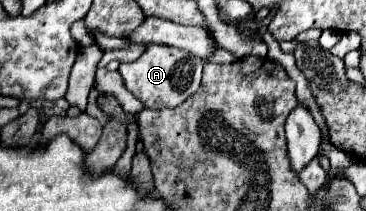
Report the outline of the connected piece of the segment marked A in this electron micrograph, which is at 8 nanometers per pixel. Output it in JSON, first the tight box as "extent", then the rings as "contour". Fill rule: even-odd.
{"extent":[118,44,204,110],"contour":[[[150,44],[136,62],[120,64],[118,72],[122,74],[126,90],[132,92],[140,102],[144,102],[146,108],[162,110],[162,108],[176,108],[184,100],[188,100],[192,94],[198,92],[200,78],[202,78],[202,66],[204,66],[204,60],[184,50],[172,48],[172,46]]]}

